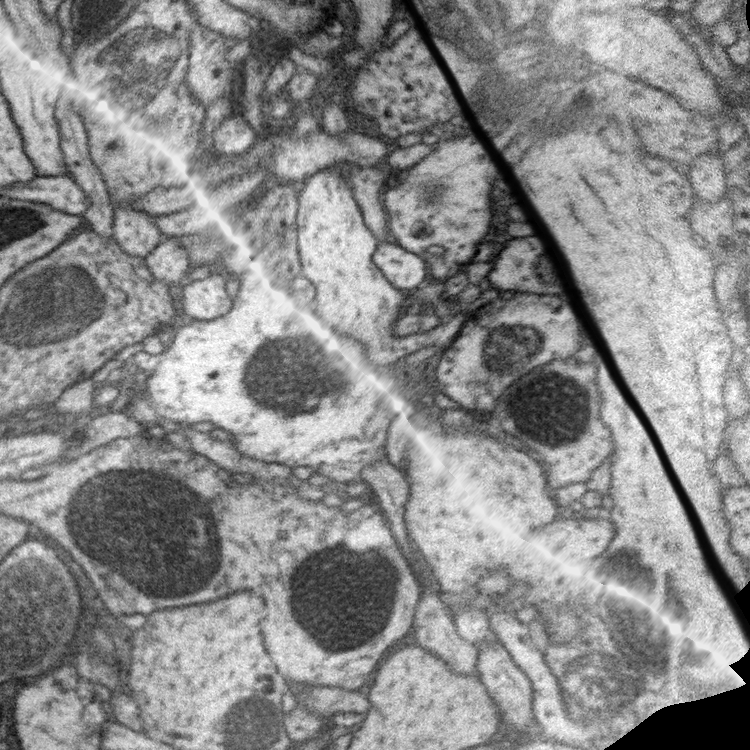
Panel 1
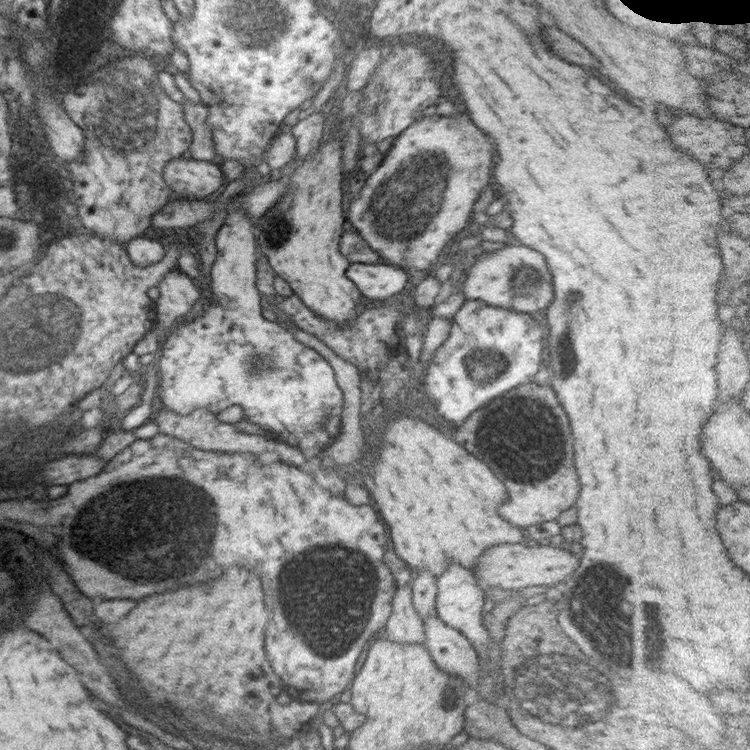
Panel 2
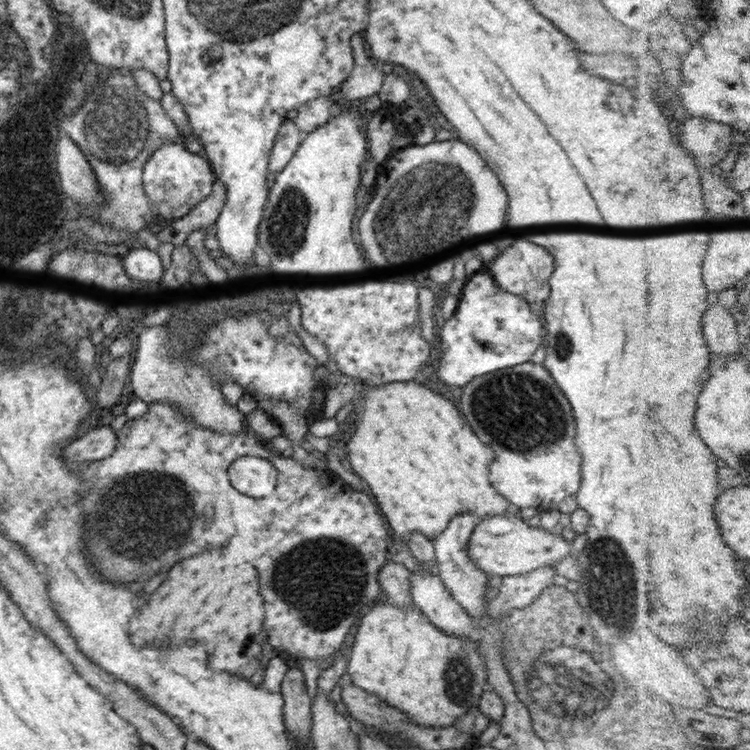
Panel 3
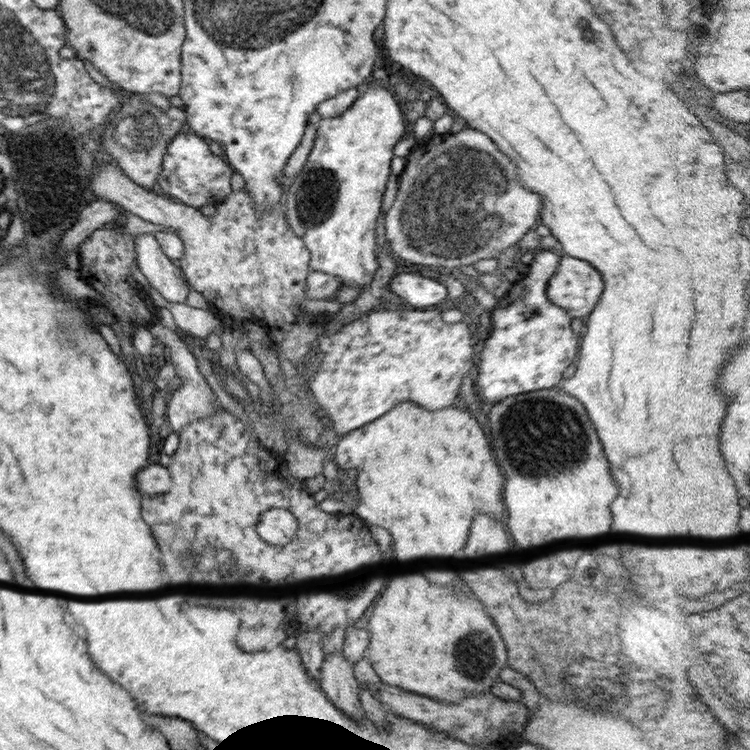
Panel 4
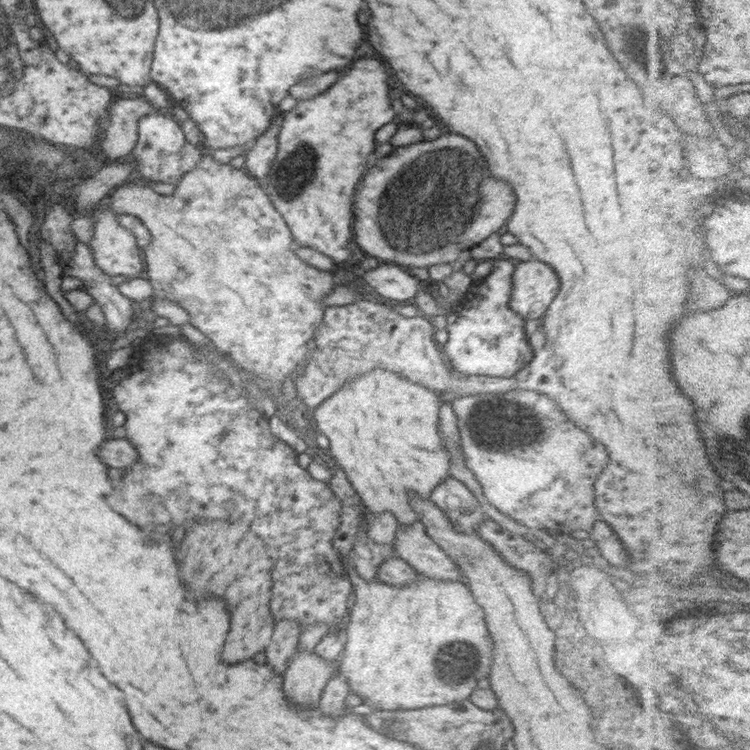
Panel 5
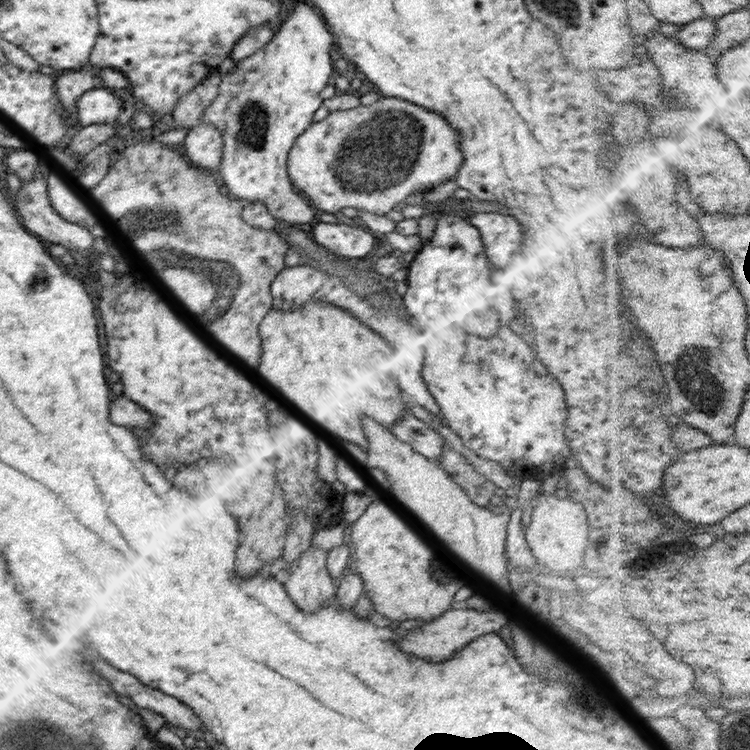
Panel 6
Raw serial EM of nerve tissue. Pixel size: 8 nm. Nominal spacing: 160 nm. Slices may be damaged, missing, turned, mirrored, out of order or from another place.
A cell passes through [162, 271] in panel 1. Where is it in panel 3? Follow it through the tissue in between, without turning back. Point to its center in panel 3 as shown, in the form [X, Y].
[142, 264]

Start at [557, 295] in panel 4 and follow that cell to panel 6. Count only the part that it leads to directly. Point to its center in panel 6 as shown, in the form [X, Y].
[502, 235]

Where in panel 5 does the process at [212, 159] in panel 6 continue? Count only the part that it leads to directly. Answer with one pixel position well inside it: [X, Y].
[259, 161]

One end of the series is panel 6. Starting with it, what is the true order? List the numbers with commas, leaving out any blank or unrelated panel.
6, 5, 4, 3, 2, 1

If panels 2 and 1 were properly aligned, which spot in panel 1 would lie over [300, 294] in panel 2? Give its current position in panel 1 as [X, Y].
[324, 289]

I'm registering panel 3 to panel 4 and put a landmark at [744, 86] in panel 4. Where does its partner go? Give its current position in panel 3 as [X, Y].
[728, 108]

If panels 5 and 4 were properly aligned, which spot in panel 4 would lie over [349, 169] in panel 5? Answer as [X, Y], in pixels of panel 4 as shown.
[371, 179]

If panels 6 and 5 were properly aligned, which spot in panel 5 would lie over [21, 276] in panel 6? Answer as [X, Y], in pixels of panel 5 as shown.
[40, 311]

